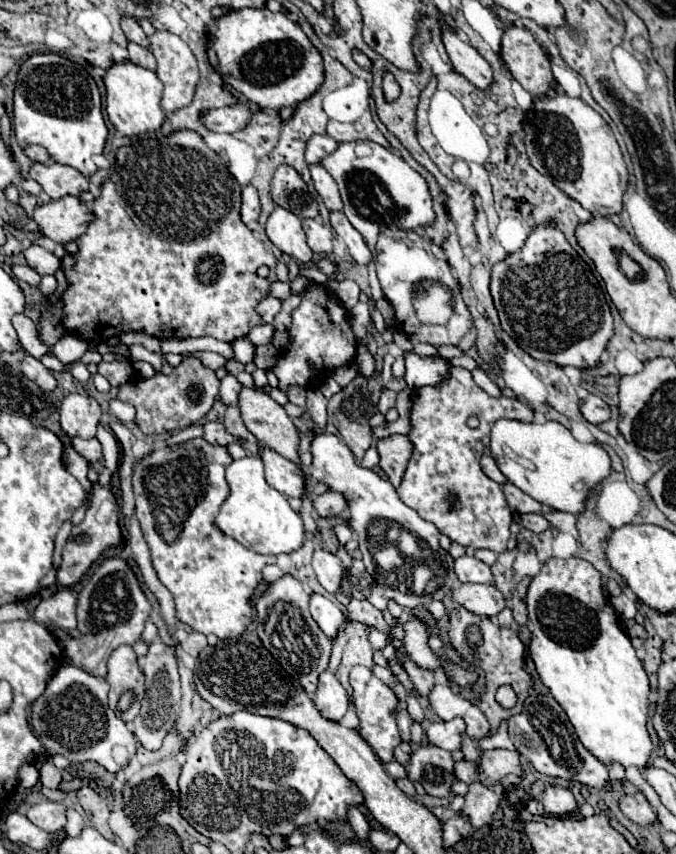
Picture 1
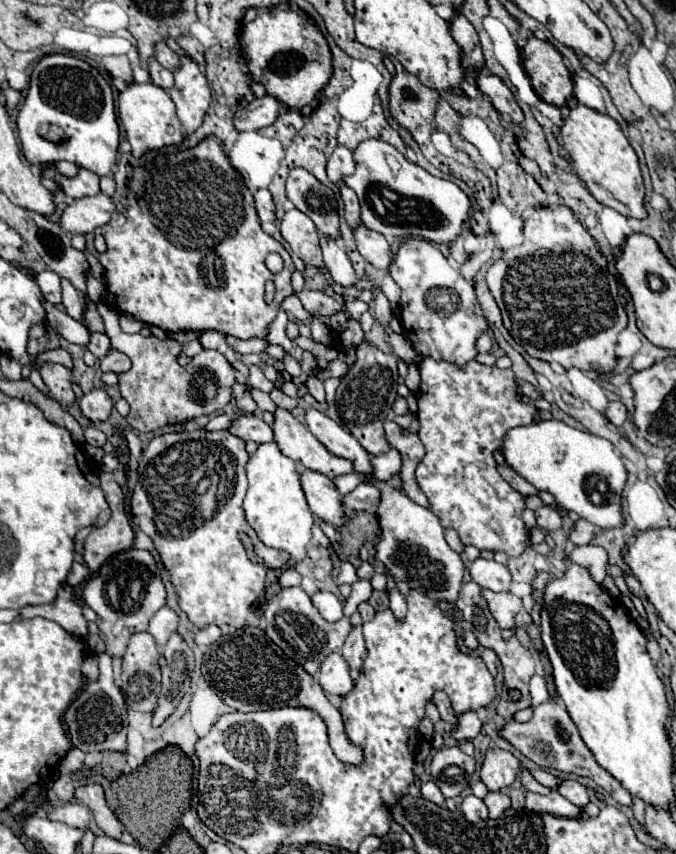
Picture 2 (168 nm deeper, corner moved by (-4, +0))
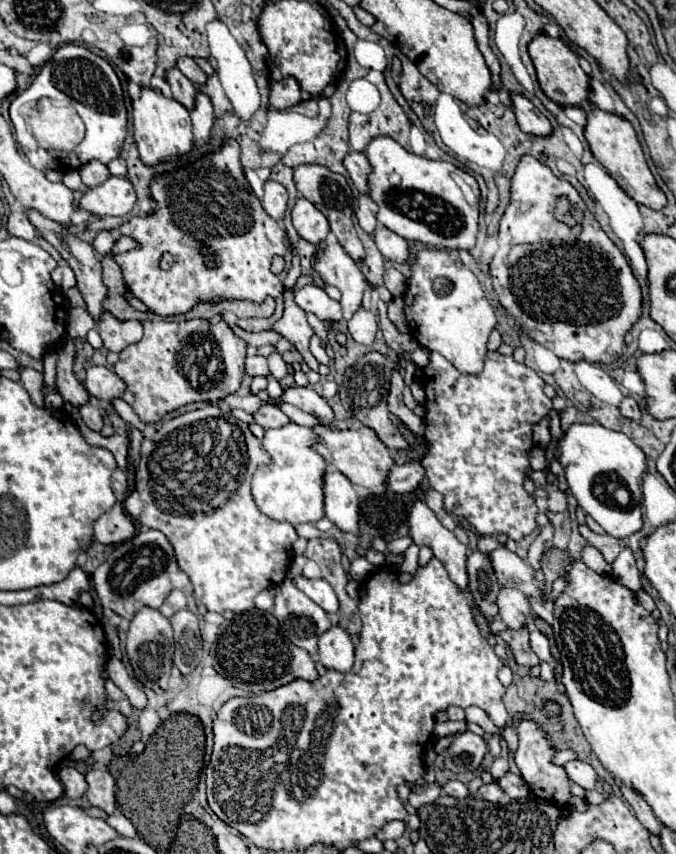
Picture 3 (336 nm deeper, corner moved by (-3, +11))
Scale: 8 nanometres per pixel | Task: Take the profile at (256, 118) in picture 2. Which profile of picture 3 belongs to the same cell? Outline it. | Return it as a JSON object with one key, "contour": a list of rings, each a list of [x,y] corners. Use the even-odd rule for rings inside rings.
{"contour":[[[288,76],[282,78],[280,82],[272,84],[272,94],[270,94],[270,108],[278,108],[278,110],[286,110],[296,106],[298,102],[302,102],[302,90],[296,78]]]}

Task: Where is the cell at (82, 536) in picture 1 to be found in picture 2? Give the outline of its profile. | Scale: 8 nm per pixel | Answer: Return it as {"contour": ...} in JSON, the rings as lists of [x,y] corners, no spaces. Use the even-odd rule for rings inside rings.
{"contour":[[[101,471],[99,479],[111,509],[111,517],[103,527],[93,529],[83,541],[83,561],[91,573],[95,573],[111,555],[133,547],[133,529],[123,509],[123,491],[115,483],[113,473]]]}

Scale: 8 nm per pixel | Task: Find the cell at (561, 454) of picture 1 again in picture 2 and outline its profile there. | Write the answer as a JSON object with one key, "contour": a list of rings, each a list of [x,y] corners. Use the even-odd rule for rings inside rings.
{"contour":[[[539,421],[523,427],[513,427],[507,431],[503,439],[501,453],[505,463],[529,481],[539,493],[547,491],[555,497],[557,505],[575,511],[579,517],[587,519],[597,527],[619,527],[623,525],[623,517],[619,511],[621,491],[627,481],[627,471],[623,467],[621,457],[613,451],[613,445],[589,431],[579,431],[563,421]],[[591,491],[601,491],[603,503],[595,505],[589,495]]]}

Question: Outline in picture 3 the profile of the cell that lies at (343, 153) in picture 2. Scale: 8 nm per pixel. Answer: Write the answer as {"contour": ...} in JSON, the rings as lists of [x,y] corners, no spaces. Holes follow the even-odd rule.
{"contour":[[[350,152],[344,158],[344,166],[350,172],[354,186],[360,194],[368,194],[368,176],[370,176],[370,162],[362,152]]]}

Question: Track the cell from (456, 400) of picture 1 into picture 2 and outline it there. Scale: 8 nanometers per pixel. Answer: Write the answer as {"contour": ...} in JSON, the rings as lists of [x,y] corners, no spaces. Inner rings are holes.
{"contour":[[[425,357],[419,365],[421,371],[421,387],[419,387],[419,439],[425,445],[425,457],[417,465],[417,483],[421,491],[427,495],[429,509],[439,517],[441,525],[447,529],[455,529],[463,541],[463,545],[475,545],[477,549],[503,551],[509,557],[517,557],[529,545],[529,533],[521,521],[521,513],[525,509],[523,495],[517,493],[499,473],[493,453],[501,449],[501,441],[505,433],[517,425],[531,425],[537,413],[535,405],[521,403],[517,399],[517,383],[511,369],[497,369],[481,365],[477,361],[469,361],[467,365],[451,365],[447,361],[435,361]]]}

